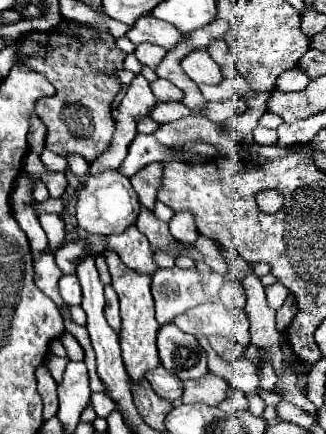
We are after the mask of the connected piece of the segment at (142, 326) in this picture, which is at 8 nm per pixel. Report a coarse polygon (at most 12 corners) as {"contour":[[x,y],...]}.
{"contour":[[101,251],[121,307],[131,379],[159,365],[151,275]]}

